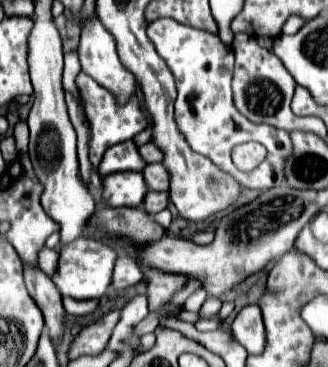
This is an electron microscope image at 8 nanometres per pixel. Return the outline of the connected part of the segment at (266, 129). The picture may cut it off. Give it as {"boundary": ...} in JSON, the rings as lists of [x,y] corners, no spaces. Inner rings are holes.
{"boundary":[[[157,19],[147,29],[149,39],[153,41],[157,53],[165,59],[177,83],[177,101],[175,101],[175,121],[183,137],[187,139],[193,151],[209,157],[217,167],[233,175],[243,187],[267,191],[283,183],[283,159],[291,153],[289,133],[275,129],[271,125],[257,125],[245,119],[233,105],[231,79],[235,67],[235,55],[229,45],[221,43],[219,35],[195,29],[175,19]],[[259,141],[267,147],[265,161],[249,173],[239,171],[231,161],[231,151],[239,143]]]}

